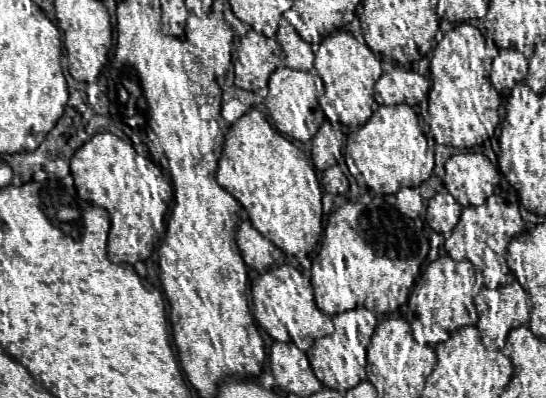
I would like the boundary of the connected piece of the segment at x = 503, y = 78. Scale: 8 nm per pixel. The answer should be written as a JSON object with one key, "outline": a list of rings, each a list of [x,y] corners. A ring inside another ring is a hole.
{"outline":[[[502,49],[492,63],[490,81],[496,91],[504,91],[524,81],[526,75],[528,75],[526,57],[516,49]]]}

